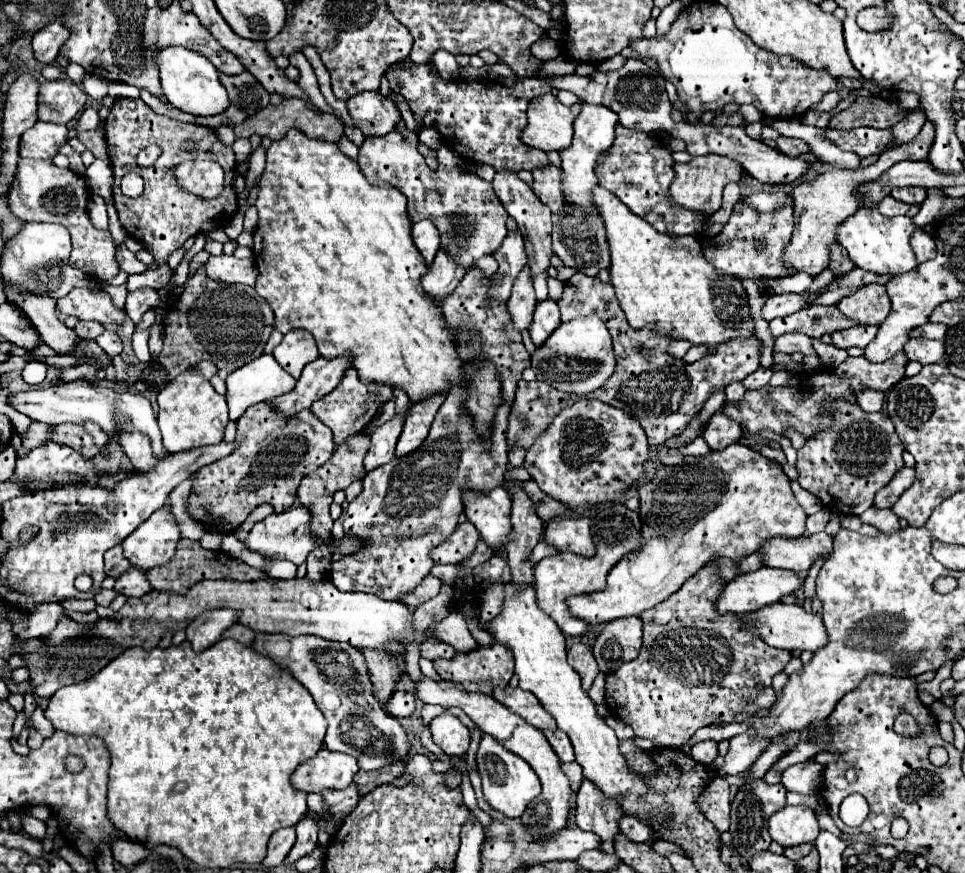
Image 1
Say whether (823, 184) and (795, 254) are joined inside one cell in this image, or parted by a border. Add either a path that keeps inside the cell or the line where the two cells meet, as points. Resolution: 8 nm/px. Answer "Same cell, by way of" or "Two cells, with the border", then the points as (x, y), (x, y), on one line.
Same cell, by way of (794, 254)

